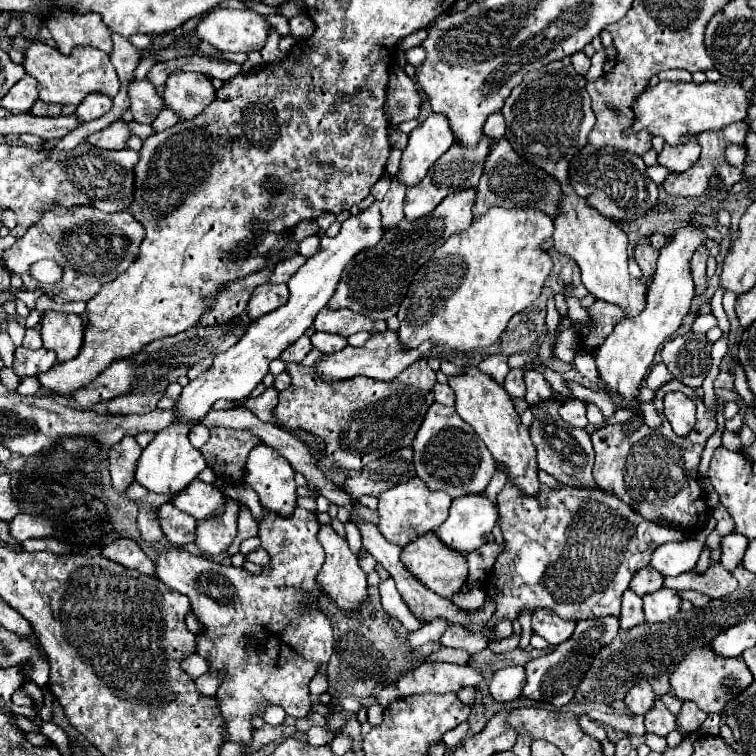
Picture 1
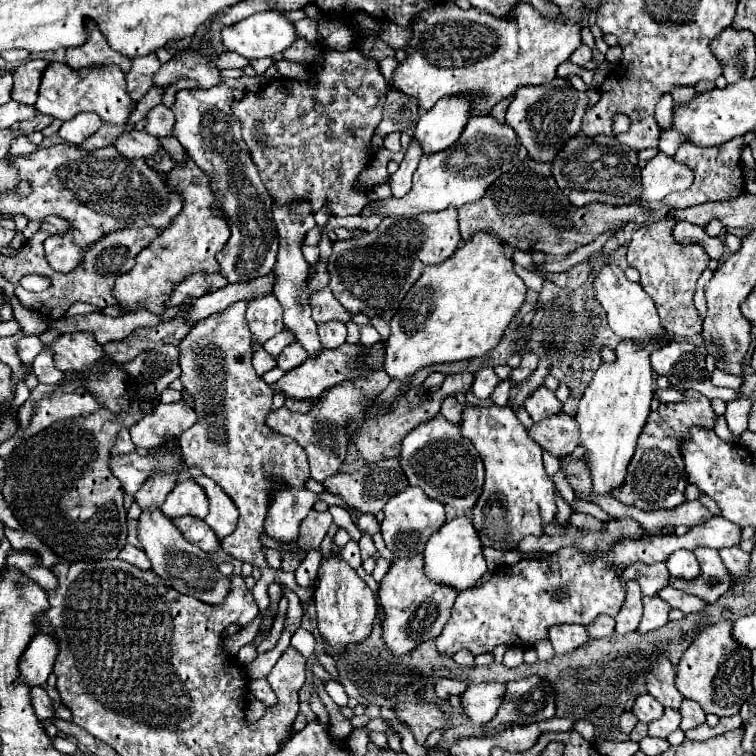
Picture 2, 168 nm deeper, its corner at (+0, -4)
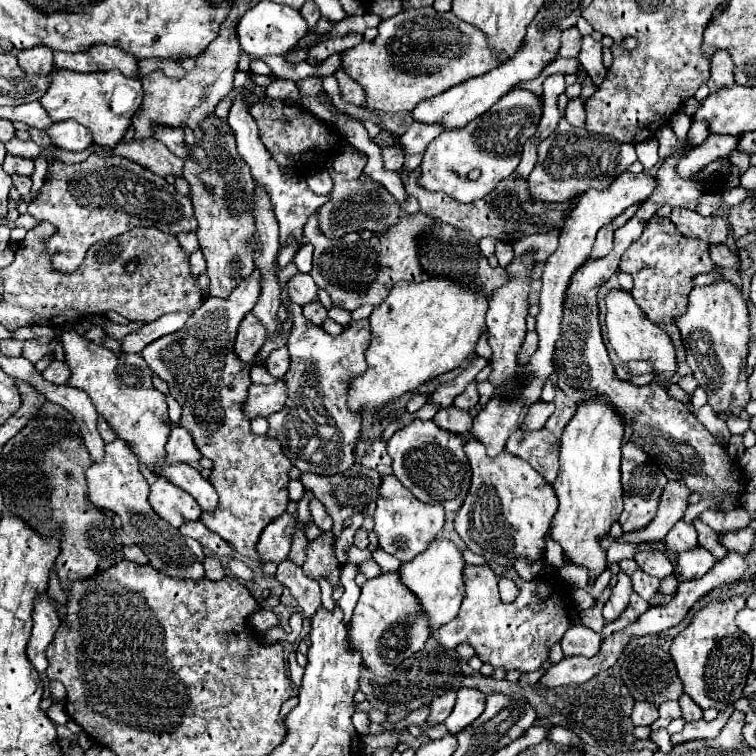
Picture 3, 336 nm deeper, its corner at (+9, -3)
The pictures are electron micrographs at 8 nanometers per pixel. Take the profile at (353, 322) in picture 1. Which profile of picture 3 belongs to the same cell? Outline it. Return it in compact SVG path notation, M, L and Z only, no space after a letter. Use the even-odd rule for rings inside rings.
M297 274L295 278L289 280L289 294L291 300L305 306L319 300L319 286L313 282L309 274Z

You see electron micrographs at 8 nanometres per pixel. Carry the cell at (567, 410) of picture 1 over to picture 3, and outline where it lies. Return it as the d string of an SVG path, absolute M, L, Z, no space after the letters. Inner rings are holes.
M519 428L515 434L511 434L505 448L511 454L527 460L547 482L557 478L559 438L551 430L541 428L535 432L525 432Z

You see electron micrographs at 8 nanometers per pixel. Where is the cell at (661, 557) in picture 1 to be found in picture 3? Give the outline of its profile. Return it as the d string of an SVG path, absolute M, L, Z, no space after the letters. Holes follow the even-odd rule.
M697 548L693 552L679 552L677 554L677 576L681 580L695 580L707 574L707 570L717 562L717 558L703 550Z

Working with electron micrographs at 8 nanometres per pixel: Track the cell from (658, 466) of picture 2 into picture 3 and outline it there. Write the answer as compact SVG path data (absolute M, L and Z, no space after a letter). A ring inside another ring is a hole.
M627 442L623 446L623 460L621 460L621 474L623 474L623 500L625 500L625 508L621 512L619 524L623 528L623 532L633 532L633 530L641 530L645 528L655 512L657 512L657 504L659 498L663 494L665 484L669 482L667 476L663 474L663 470L649 458L649 454L645 450L641 450L641 446L637 446L635 442Z

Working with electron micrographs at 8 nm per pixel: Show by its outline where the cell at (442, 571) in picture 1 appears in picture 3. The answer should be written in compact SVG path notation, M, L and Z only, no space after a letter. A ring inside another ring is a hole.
M395 570L379 574L361 586L361 596L349 622L349 642L361 652L365 666L369 666L375 674L385 676L425 646L431 634L427 624L429 618L423 606L419 606L419 598L401 582L399 570Z

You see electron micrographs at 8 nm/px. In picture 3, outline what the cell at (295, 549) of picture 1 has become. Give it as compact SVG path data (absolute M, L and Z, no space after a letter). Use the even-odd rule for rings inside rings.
M117 438L113 444L105 446L105 460L103 462L93 462L91 468L87 470L87 484L89 484L89 498L95 506L113 510L115 514L121 516L123 520L123 532L131 538L133 544L137 544L149 558L149 564L155 566L159 572L163 570L165 576L171 578L181 578L181 580L203 580L205 570L203 570L203 548L199 542L193 538L183 536L175 526L169 522L163 522L159 518L149 502L149 484L145 476L139 470L137 458L129 452L127 444Z

